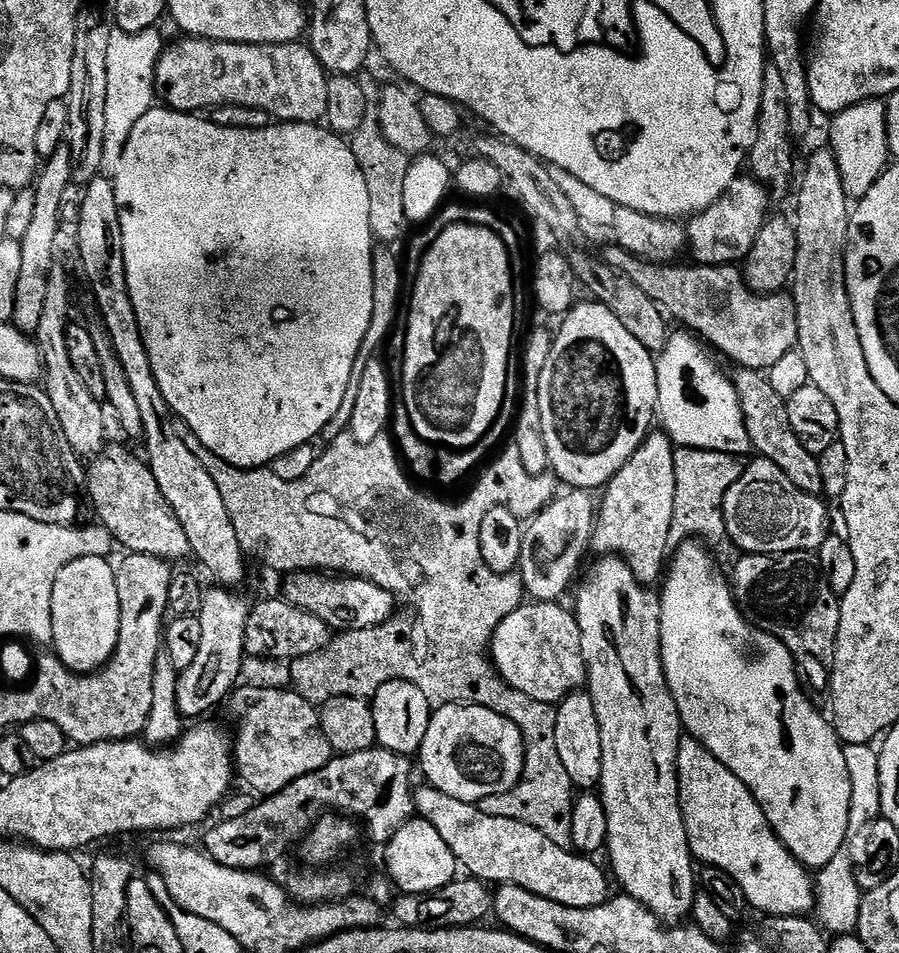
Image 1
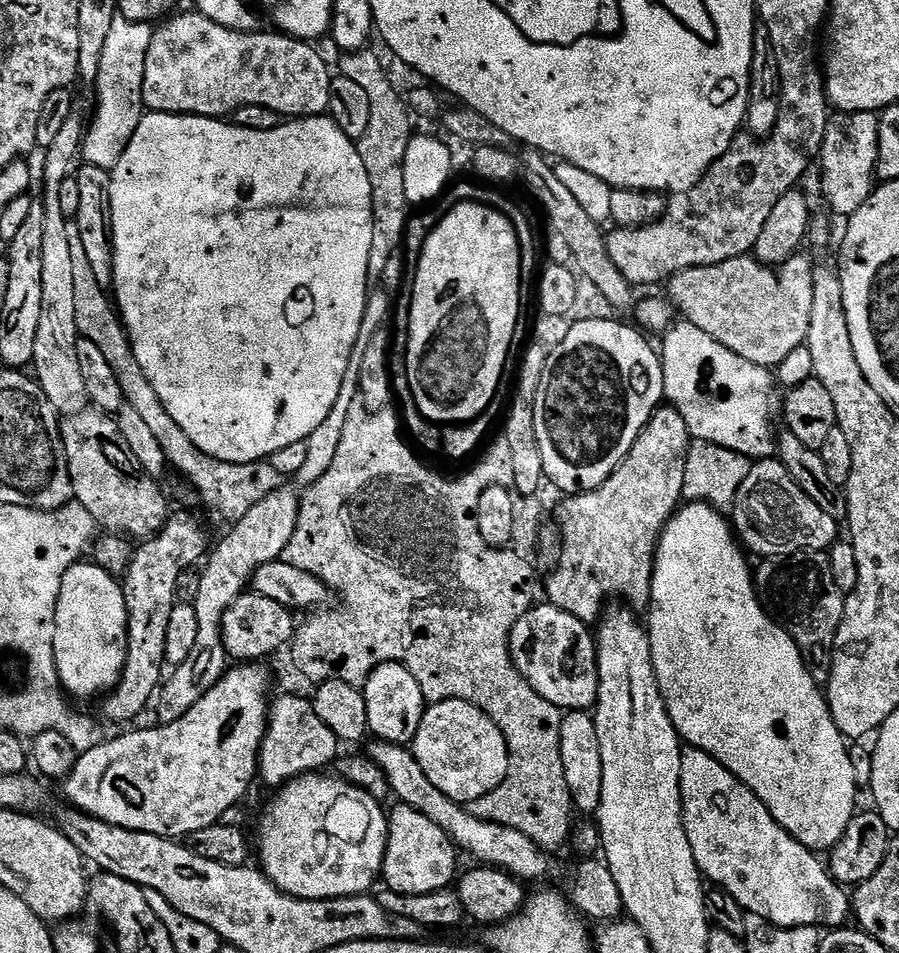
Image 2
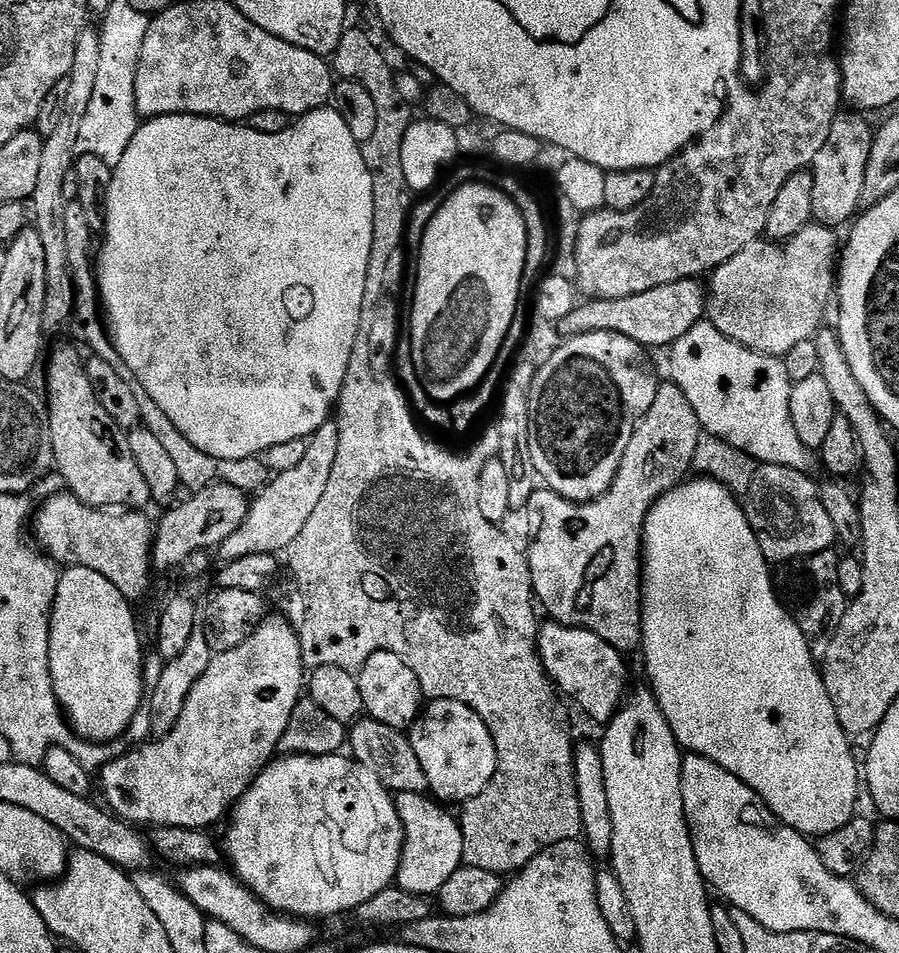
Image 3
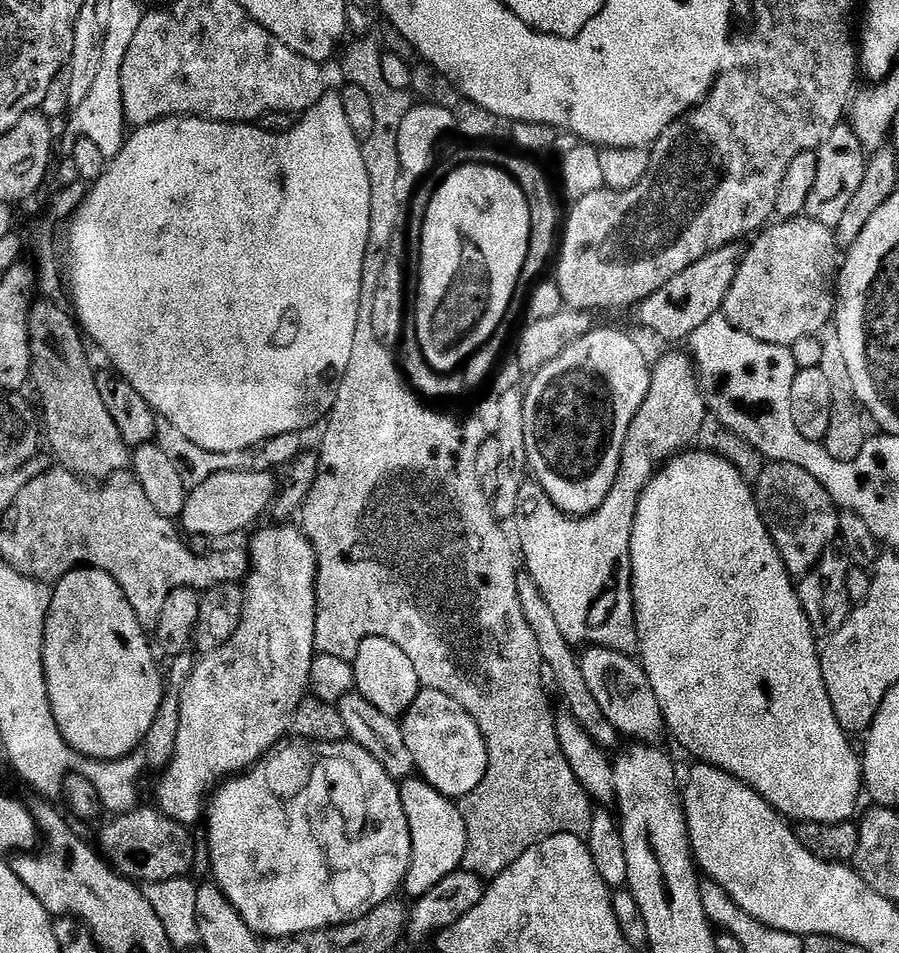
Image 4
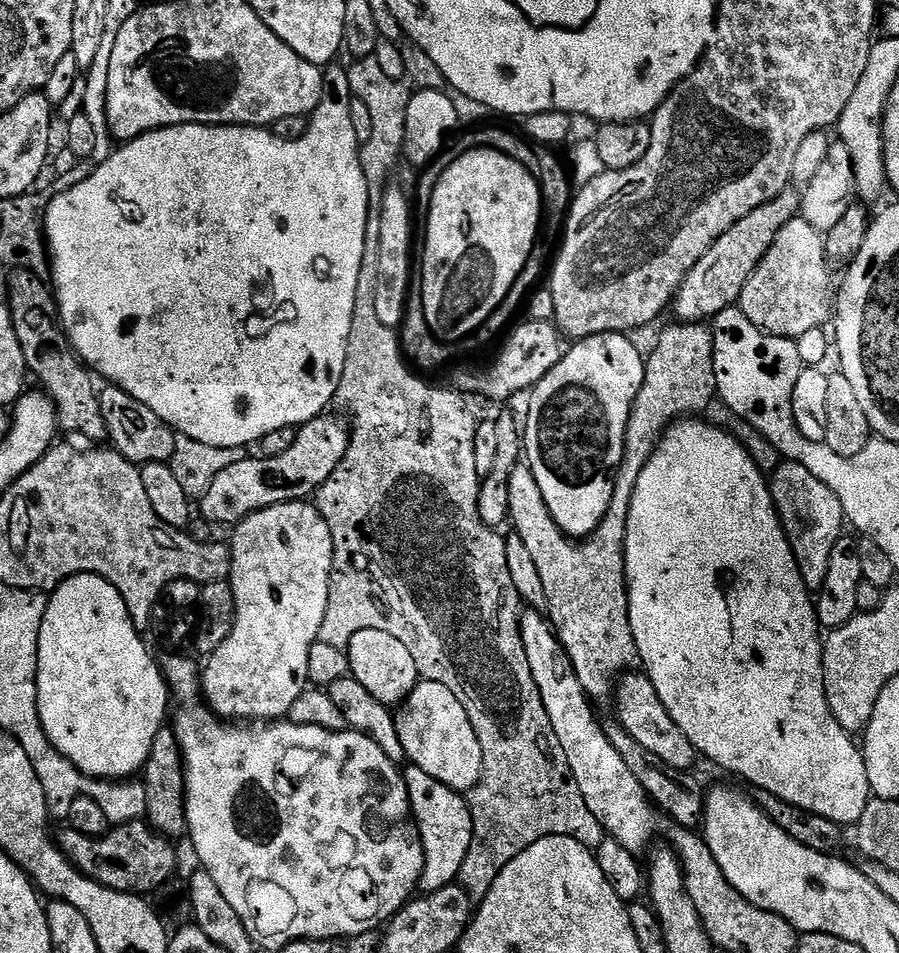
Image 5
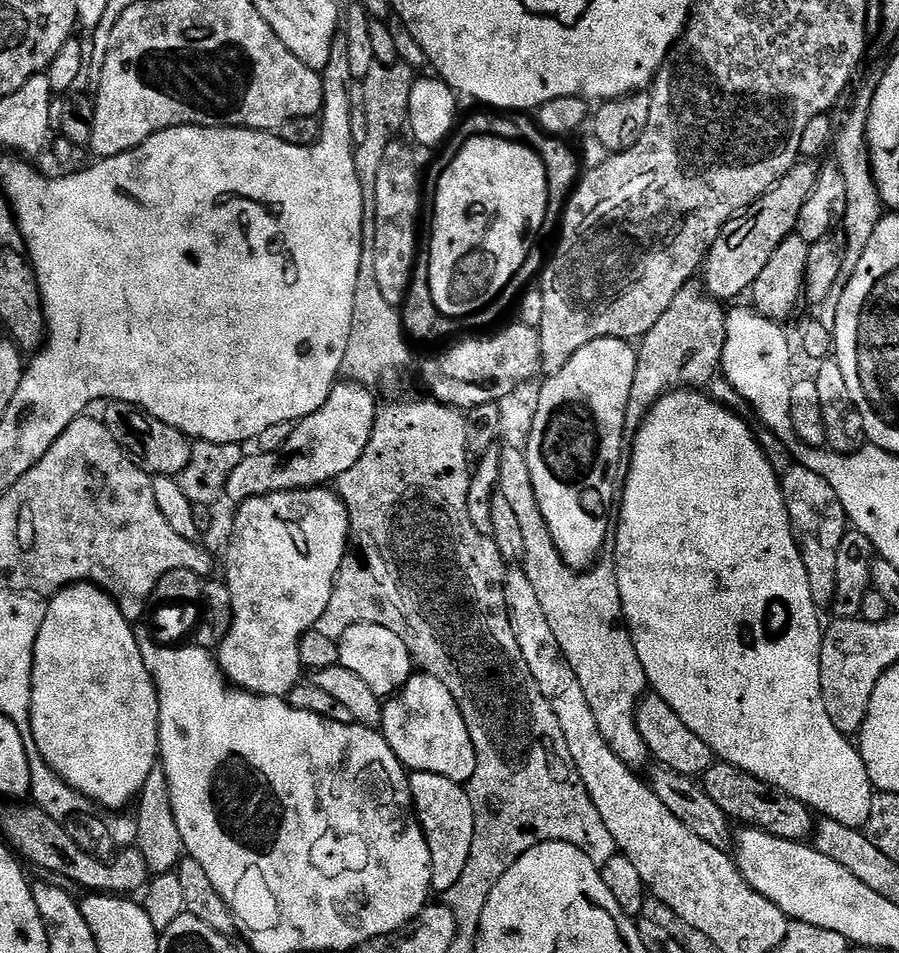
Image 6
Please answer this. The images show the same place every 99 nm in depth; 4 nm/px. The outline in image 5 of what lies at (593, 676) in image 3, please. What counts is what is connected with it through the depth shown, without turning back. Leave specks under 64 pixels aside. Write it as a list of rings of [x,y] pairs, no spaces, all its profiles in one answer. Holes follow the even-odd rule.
[[[633,670],[619,677],[614,689],[615,719],[634,738],[634,742],[642,745],[642,750],[650,754],[658,754],[666,766],[674,766],[680,772],[695,769],[698,753],[690,738],[678,730],[678,726],[670,718],[666,706],[662,706],[662,698],[658,698],[658,690],[654,690],[654,682],[643,671]]]

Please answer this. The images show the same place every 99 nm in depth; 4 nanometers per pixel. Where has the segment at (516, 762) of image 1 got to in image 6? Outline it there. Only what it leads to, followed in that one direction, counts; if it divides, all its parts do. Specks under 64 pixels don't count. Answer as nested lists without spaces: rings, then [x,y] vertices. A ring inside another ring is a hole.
[[[414,674],[404,683],[403,689],[396,693],[384,704],[384,713],[380,719],[379,727],[382,729],[384,741],[394,750],[394,754],[404,763],[405,768],[412,772],[429,772],[442,774],[454,782],[467,785],[468,779],[476,769],[476,751],[474,742],[470,738],[470,730],[462,718],[462,710],[458,702],[454,702],[454,694],[446,690],[436,676]]]

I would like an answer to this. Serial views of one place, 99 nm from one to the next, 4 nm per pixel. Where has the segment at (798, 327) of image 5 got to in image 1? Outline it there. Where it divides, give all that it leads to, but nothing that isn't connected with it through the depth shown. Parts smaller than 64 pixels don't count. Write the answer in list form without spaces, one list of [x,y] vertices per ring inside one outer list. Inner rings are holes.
[[[611,246],[602,253],[602,259],[608,267],[616,271],[618,276],[625,276],[646,298],[650,298],[673,321],[681,320],[689,333],[695,334],[705,345],[717,348],[724,356],[733,360],[733,365],[742,368],[767,370],[782,358],[782,354],[793,351],[796,343],[796,307],[784,294],[761,294],[753,292],[744,283],[743,275],[732,266],[691,266],[692,268],[676,268],[680,266],[657,266],[639,260],[626,249]]]

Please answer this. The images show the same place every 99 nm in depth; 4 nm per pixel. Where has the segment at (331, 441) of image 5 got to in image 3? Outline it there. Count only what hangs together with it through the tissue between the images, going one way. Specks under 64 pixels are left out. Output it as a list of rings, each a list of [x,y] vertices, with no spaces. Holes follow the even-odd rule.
[[[212,484],[209,488],[193,491],[189,496],[192,496],[189,500],[181,499],[175,506],[169,507],[160,524],[158,520],[155,525],[152,563],[157,569],[183,565],[186,557],[194,554],[194,550],[219,549],[226,538],[230,538],[230,534],[242,526],[248,513],[249,497],[229,484]]]

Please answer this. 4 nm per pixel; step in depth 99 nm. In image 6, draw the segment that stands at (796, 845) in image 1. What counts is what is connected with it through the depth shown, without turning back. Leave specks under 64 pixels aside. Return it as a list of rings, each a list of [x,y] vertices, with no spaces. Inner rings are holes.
[[[673,390],[660,397],[635,433],[636,445],[633,448],[631,445],[630,448],[632,465],[629,468],[627,465],[626,468],[622,499],[618,504],[618,523],[614,528],[614,563],[628,631],[632,633],[632,641],[648,675],[651,691],[661,696],[670,710],[674,710],[674,714],[678,714],[678,718],[682,718],[682,722],[686,722],[686,726],[690,726],[690,730],[694,730],[694,734],[698,734],[698,738],[702,738],[702,742],[710,746],[717,761],[733,764],[754,774],[754,778],[798,798],[798,802],[802,802],[821,817],[842,822],[842,826],[863,829],[872,809],[872,780],[857,745],[853,741],[851,744],[848,741],[851,739],[839,732],[826,710],[820,665],[825,634],[825,629],[820,628],[822,612],[814,602],[814,594],[810,594],[810,578],[806,574],[804,559],[792,532],[781,477],[768,461],[768,453],[761,448],[757,433],[748,429],[747,422],[704,395],[708,394],[700,390]]]

